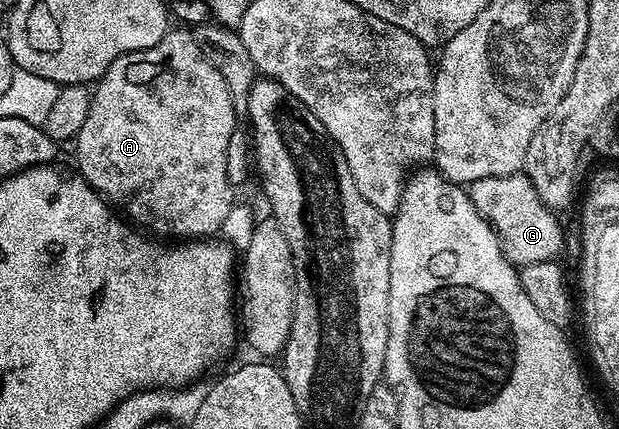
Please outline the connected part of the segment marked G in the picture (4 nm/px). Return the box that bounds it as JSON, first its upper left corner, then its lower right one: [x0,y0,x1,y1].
[469,174,563,266]

